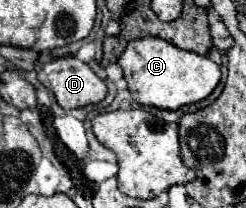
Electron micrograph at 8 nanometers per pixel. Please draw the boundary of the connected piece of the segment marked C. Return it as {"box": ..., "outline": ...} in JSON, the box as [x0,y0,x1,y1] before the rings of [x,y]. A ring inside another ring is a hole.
{"box":[118,36,220,110],"outline":[[[154,36],[132,40],[118,58],[118,64],[124,70],[132,98],[142,106],[156,106],[162,110],[178,110],[180,106],[200,102],[220,82],[220,66],[210,60],[210,56],[180,50],[174,44]]]}

